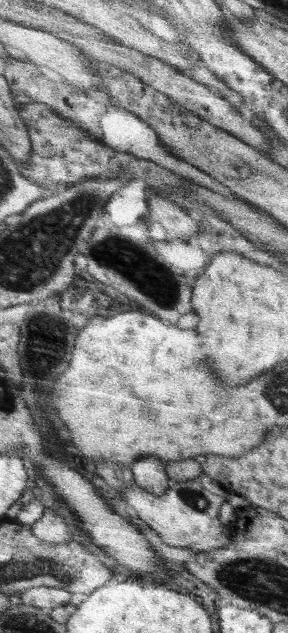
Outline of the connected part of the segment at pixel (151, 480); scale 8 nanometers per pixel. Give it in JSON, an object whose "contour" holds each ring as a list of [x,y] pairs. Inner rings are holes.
{"contour":[[[157,456],[141,458],[132,465],[136,482],[150,490],[151,493],[163,497],[173,485],[171,475],[168,473],[168,463],[165,459]]]}

